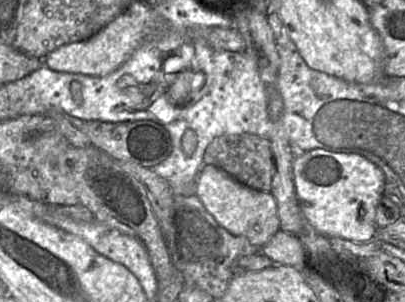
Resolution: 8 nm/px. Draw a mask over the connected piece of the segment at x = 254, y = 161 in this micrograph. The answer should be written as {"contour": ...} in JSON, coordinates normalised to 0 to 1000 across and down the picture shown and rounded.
{"contour":[[[620,440],[558,444],[528,457],[511,483],[504,543],[528,546],[593,606],[642,632],[669,636],[674,589],[674,510],[662,460]]]}

